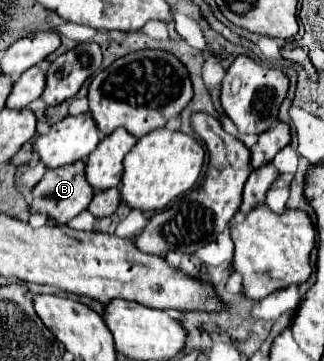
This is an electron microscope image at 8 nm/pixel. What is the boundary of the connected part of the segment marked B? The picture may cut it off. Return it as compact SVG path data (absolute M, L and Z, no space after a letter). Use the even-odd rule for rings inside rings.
M79 160L79 162L73 162L71 166L47 170L47 174L33 188L31 210L45 212L59 224L67 224L71 218L75 218L79 212L83 212L89 206L89 202L93 200L93 194L95 190L91 188L91 184L87 184L87 178L85 178L85 162Z

